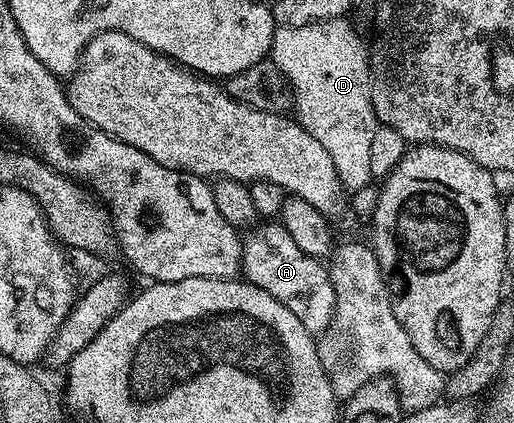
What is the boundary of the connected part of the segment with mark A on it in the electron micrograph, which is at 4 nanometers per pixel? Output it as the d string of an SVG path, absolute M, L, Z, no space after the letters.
M282 223L259 224L248 228L248 233L244 232L241 237L242 276L261 287L261 291L269 291L277 303L285 303L285 307L289 307L289 311L293 311L293 315L297 315L313 335L322 333L335 314L335 296L328 266L316 257L305 255L305 251L293 243L293 235L285 231Z

